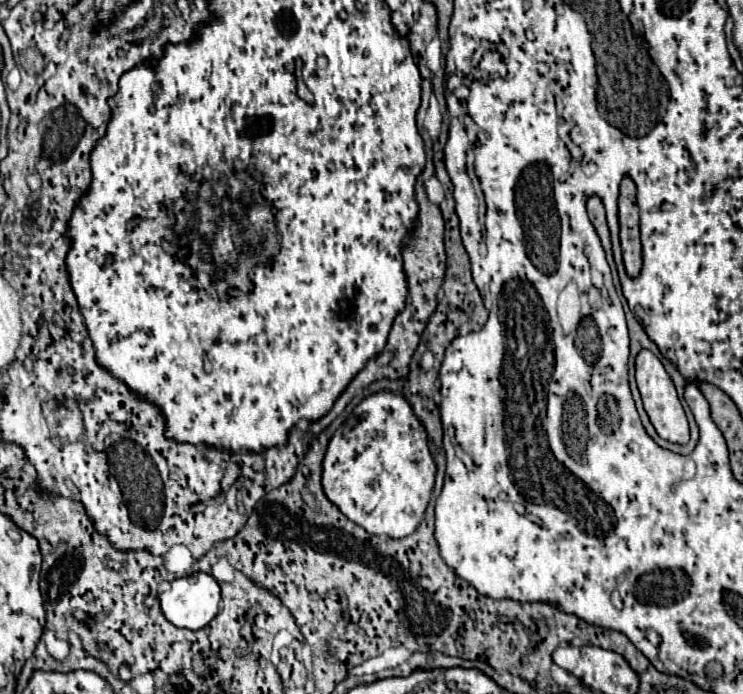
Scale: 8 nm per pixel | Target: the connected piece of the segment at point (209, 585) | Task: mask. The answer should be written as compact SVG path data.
M195 572L187 578L177 578L171 582L171 588L159 596L161 600L161 610L165 618L179 626L179 628L189 628L189 630L199 630L205 624L209 624L217 612L219 612L219 600L221 600L221 590L219 584L213 576L205 572Z

